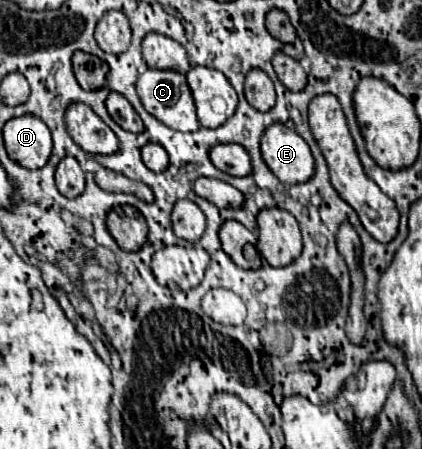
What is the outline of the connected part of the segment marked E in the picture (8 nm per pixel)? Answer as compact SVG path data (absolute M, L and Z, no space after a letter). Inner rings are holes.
M273 123L261 137L261 157L281 183L305 183L313 175L315 159L309 145L287 125Z

